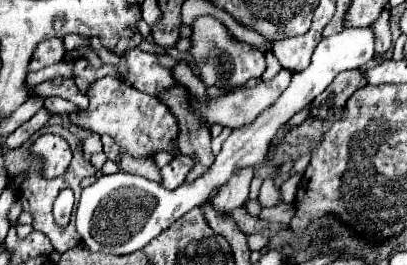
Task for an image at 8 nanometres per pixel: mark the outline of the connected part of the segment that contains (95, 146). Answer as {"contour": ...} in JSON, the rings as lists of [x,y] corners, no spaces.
{"contour":[[[89,135],[87,139],[83,139],[83,157],[85,161],[89,161],[95,153],[101,153],[103,145],[101,145],[101,137],[99,135]]]}

